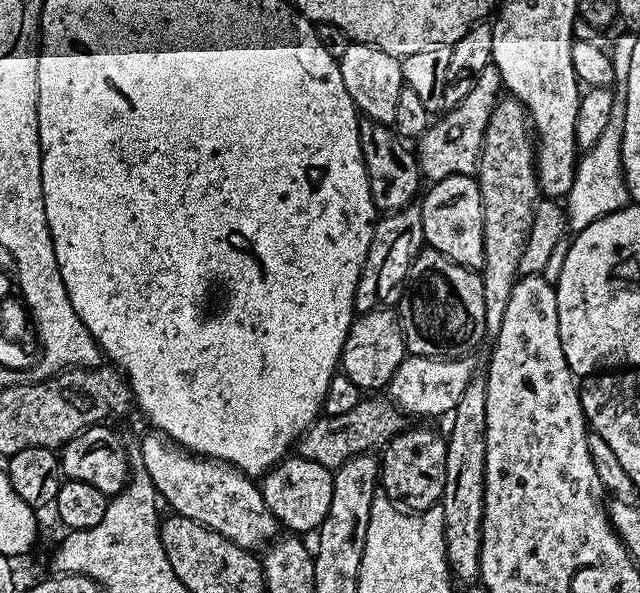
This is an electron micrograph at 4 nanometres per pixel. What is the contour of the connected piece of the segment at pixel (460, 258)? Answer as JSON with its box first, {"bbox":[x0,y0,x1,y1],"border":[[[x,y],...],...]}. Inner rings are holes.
{"bbox":[419,176,485,269],"border":[[[448,176],[442,180],[432,181],[428,188],[419,200],[421,210],[419,232],[425,235],[424,243],[439,250],[439,254],[451,258],[451,262],[459,266],[481,269],[485,265],[483,198],[476,179],[473,176]]]}

